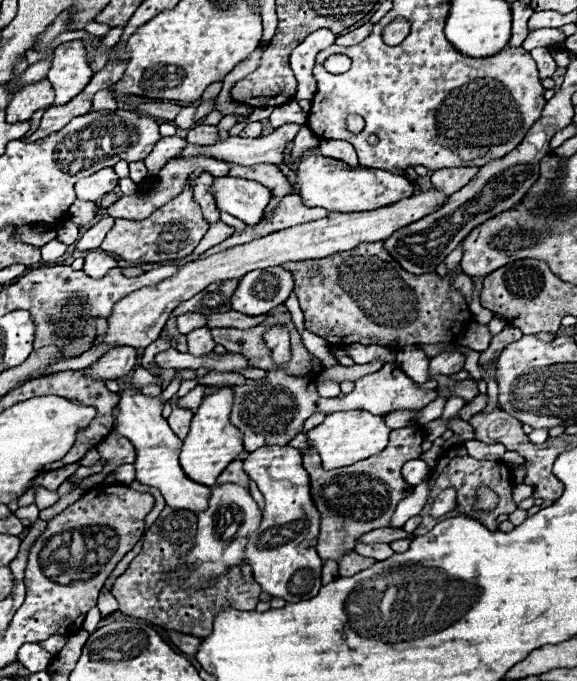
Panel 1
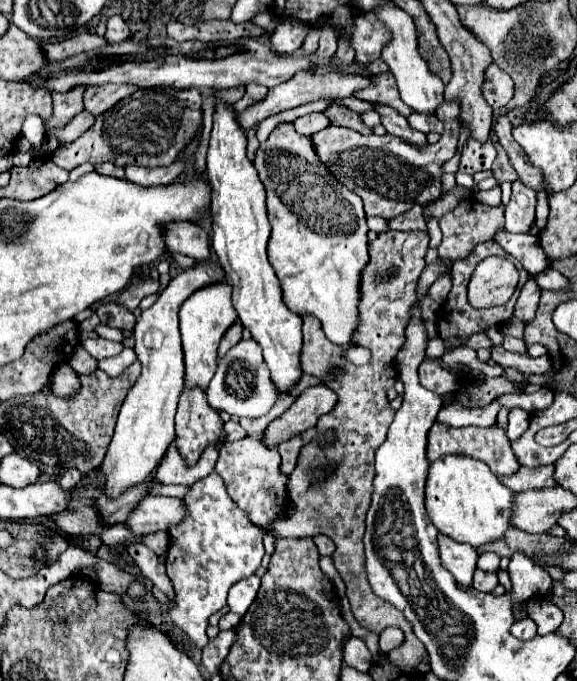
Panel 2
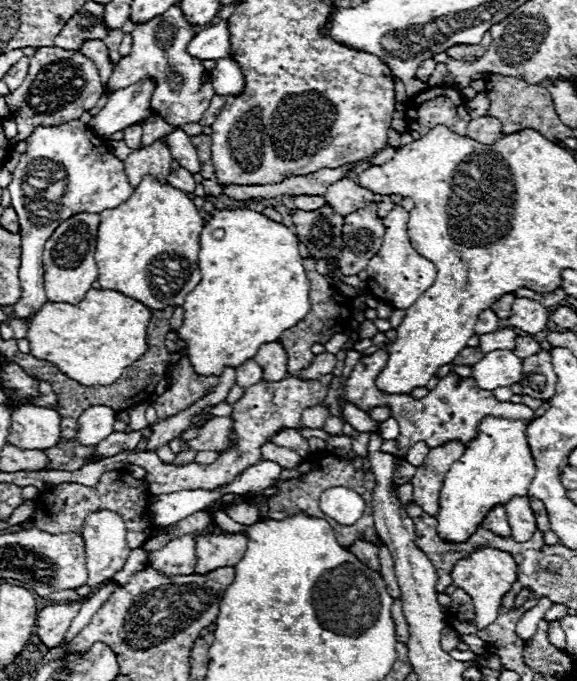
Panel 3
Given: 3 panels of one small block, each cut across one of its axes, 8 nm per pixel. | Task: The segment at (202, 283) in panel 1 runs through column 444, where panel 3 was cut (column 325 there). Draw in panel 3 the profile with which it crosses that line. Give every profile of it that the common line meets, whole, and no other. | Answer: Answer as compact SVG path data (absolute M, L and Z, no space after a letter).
M344 178L344 180L338 180L332 184L332 188L326 192L324 200L332 206L332 210L346 216L346 214L360 210L366 204L374 202L374 192L370 192L368 188L362 188L354 180Z

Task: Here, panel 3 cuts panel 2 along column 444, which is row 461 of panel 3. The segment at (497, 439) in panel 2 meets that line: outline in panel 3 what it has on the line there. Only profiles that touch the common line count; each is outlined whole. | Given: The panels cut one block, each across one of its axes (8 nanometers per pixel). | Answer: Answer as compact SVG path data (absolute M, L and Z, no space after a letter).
M450 440L438 448L432 448L428 452L426 462L420 466L420 470L416 470L412 478L414 498L416 504L420 504L420 508L424 508L424 512L428 512L430 516L438 514L438 494L444 476L450 470L450 466L464 454L464 448L466 446L460 440Z

